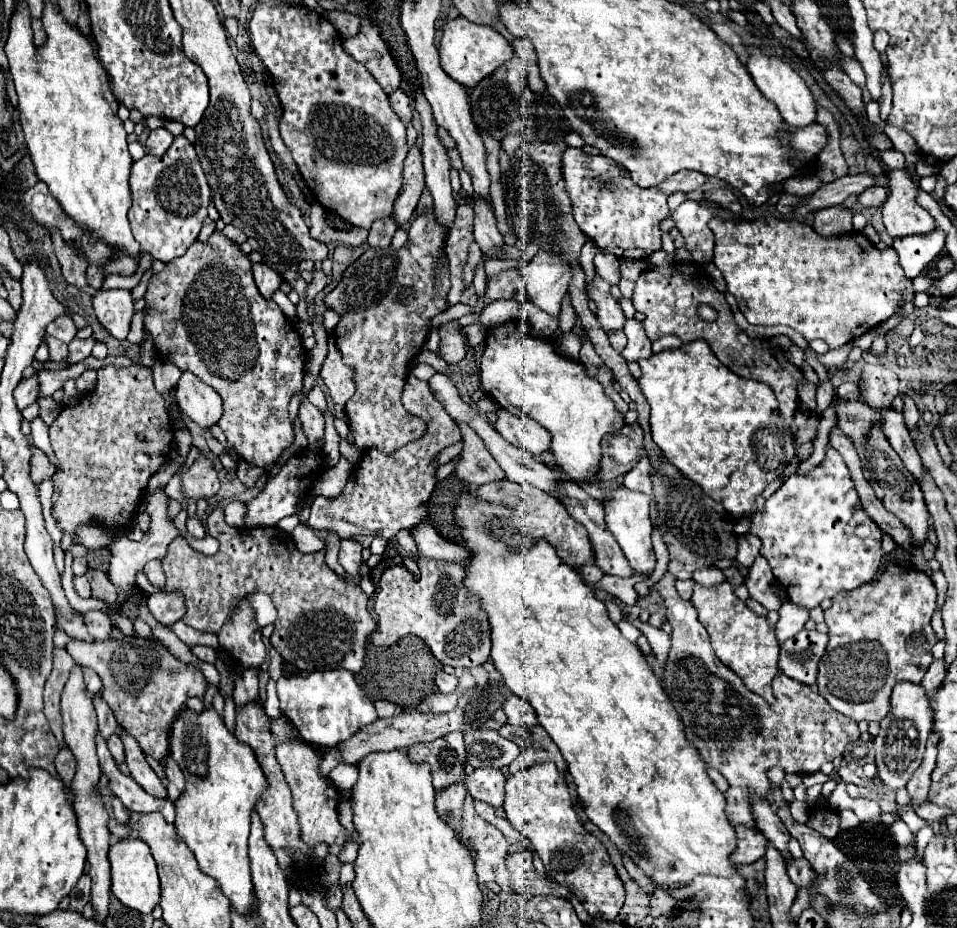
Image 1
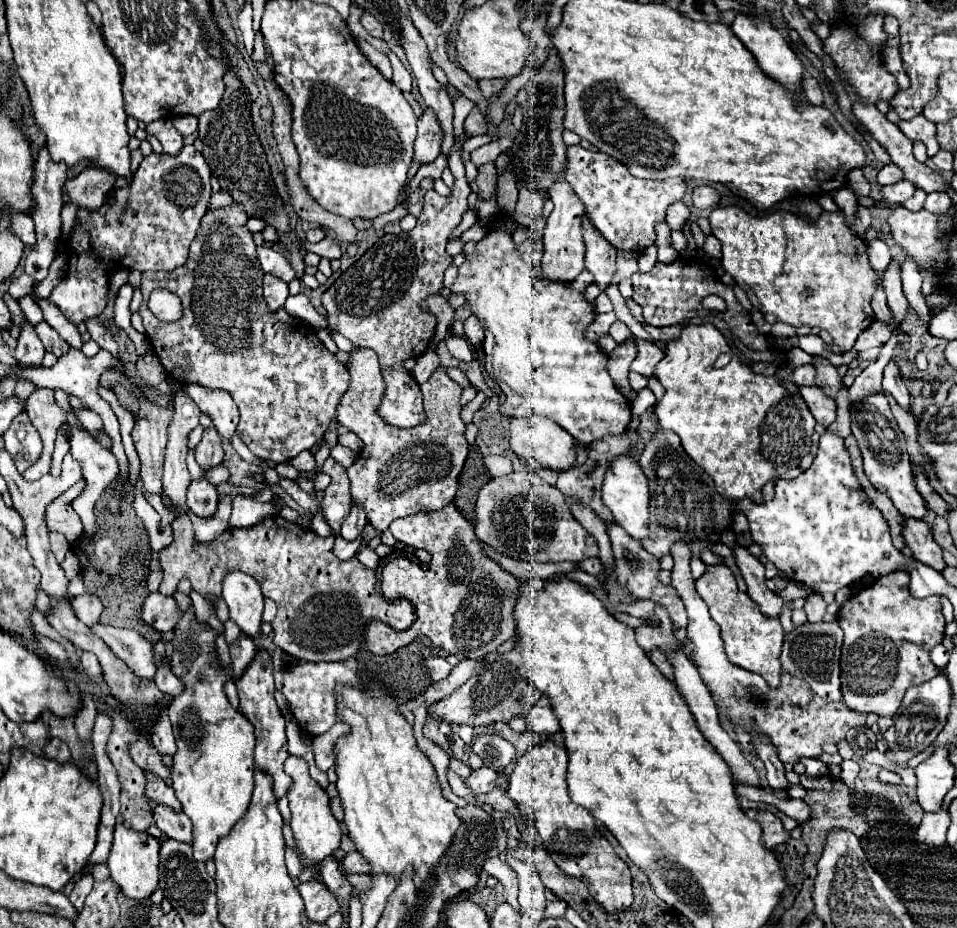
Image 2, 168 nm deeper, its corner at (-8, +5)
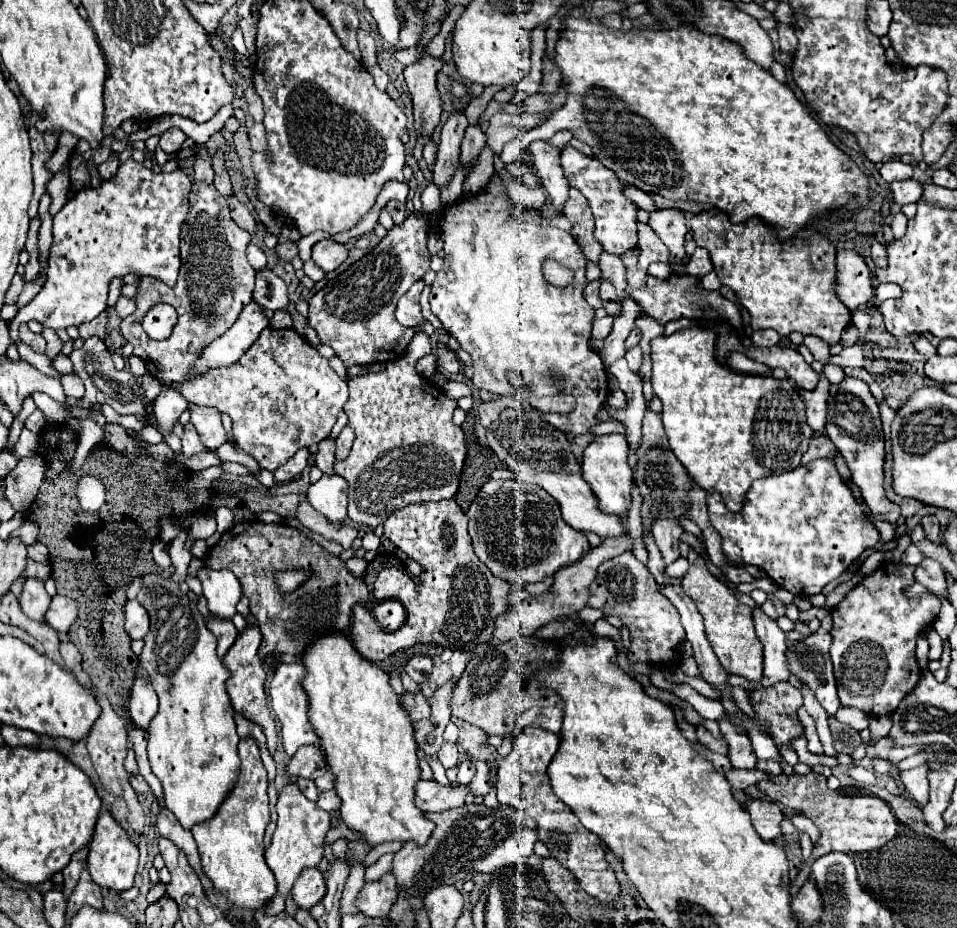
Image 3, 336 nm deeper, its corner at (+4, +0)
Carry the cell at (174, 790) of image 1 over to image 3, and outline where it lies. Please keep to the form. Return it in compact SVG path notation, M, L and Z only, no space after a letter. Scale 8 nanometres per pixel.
M136 679L132 685L132 699L130 699L130 717L136 727L148 731L152 717L158 711L158 697L150 683L144 679Z

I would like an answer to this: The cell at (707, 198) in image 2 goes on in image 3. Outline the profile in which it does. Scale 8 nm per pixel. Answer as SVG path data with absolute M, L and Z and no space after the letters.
M658 209L650 213L648 225L656 231L656 235L664 241L664 245L670 249L670 267L680 273L684 269L684 237L688 233L686 227L688 219L686 213L680 209Z

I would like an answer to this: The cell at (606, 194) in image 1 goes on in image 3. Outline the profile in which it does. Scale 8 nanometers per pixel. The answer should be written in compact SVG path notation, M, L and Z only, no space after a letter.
M564 147L560 155L560 163L564 169L564 177L568 179L568 185L578 189L590 203L590 209L594 213L594 237L604 247L606 253L622 255L628 249L634 249L638 245L638 207L624 195L624 183L608 169L604 167L596 157L586 157L584 153L576 151L574 147Z

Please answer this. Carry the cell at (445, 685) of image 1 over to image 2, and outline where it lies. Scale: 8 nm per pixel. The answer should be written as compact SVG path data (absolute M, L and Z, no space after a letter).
M434 656L434 658L426 660L424 664L426 664L426 668L428 668L428 672L430 672L430 678L432 678L434 682L446 678L446 676L450 674L450 670L452 670L452 666L450 666L444 658L440 658L440 656Z

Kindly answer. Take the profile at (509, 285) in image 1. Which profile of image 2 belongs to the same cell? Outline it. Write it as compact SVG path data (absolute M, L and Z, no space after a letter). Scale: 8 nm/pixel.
M498 214L498 222L486 232L486 236L484 236L480 242L476 242L476 250L474 250L470 256L466 256L464 264L458 268L458 278L456 278L456 282L452 284L452 288L450 288L452 294L464 294L464 296L466 296L466 302L468 302L468 306L470 306L470 310L472 310L472 314L474 314L480 322L484 322L486 372L498 382L498 386L500 386L502 392L506 394L506 400L498 406L500 414L506 416L506 418L522 418L522 416L530 416L530 414L548 416L548 418L552 418L556 424L564 426L564 430L570 432L570 434L574 436L574 440L576 440L578 444L582 444L582 446L588 446L588 444L592 444L592 442L596 442L596 440L600 440L600 438L604 438L604 436L624 432L624 430L626 430L626 424L628 424L630 418L632 418L630 404L628 404L628 400L616 390L616 386L614 386L614 382L612 382L612 378L610 378L610 374L608 374L608 370L606 370L608 354L602 352L596 342L590 342L590 340L586 338L586 328L588 328L588 326L594 322L594 318L596 318L594 306L592 306L590 302L586 302L584 294L578 292L578 290L574 290L568 282L558 282L558 280L554 282L554 280L550 280L550 278L542 272L542 268L540 268L540 258L542 258L542 254L544 254L542 232L538 232L534 238L528 238L524 244L516 246L514 240L512 240L512 234L508 234L508 232L500 226L502 218L504 218L504 216Z

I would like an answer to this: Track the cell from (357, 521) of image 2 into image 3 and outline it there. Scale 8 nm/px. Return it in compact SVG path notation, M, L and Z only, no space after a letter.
M322 477L308 489L310 505L330 523L344 523L348 517L348 483L340 477Z

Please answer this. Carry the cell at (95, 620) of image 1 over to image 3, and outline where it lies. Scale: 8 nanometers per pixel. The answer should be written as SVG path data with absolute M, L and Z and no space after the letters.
M56 595L56 597L52 597L50 609L46 613L46 623L60 633L68 633L70 625L74 625L74 621L76 621L76 613L78 613L76 601L72 601L70 597Z

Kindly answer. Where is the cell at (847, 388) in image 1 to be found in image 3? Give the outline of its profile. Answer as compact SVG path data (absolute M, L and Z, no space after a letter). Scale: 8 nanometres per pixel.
M826 363L826 367L824 367L824 375L826 375L826 379L828 379L830 383L840 383L840 381L844 379L844 371L842 371L840 367L832 365L832 363Z

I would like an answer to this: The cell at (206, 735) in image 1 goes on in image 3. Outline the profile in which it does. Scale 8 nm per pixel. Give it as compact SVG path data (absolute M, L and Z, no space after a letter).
M144 575L142 579L144 587L138 593L138 601L148 609L152 625L144 637L146 645L140 653L140 659L160 699L160 709L148 729L148 757L152 773L162 783L166 807L176 815L180 825L190 831L192 825L210 821L216 815L216 809L220 809L230 789L234 789L236 777L240 773L240 737L236 733L234 709L230 707L230 699L224 687L228 671L216 655L216 637L206 627L206 621L196 605L188 599L188 595L182 593L180 585L162 575Z

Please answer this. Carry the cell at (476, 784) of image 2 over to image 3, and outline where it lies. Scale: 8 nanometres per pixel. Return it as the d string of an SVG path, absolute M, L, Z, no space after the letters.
M434 779L420 781L416 785L416 805L426 811L444 811L464 805L464 797L470 793L468 785L442 785Z

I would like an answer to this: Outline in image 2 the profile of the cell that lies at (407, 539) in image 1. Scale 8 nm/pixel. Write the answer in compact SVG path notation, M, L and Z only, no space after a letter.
M450 502L446 508L440 508L436 512L416 512L406 518L398 518L390 524L390 532L396 540L414 546L424 548L432 554L432 562L422 568L406 558L392 560L384 566L382 572L382 594L388 600L406 598L412 602L416 612L416 622L408 630L394 630L388 624L380 620L372 620L366 630L366 648L376 656L386 656L398 650L404 644L410 644L418 636L426 636L432 640L434 646L444 648L446 652L458 656L458 658L484 658L486 654L494 652L502 642L506 642L510 636L516 634L516 620L514 620L514 606L520 596L520 578L512 576L496 560L484 554L482 542L478 540L474 532L474 524Z

